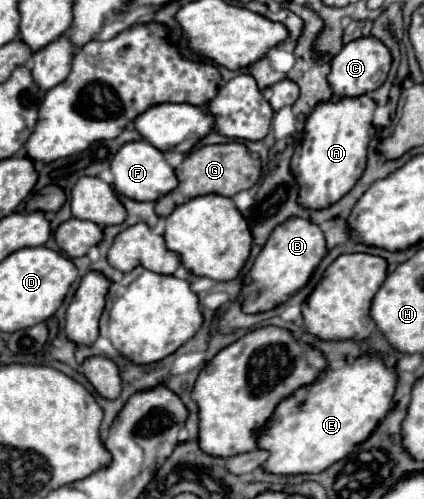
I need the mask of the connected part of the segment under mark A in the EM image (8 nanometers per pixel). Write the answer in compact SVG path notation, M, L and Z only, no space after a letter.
M368 96L332 98L318 104L306 120L306 134L292 156L292 174L300 186L298 202L308 208L328 208L358 182L366 168L368 144L376 134L372 116L376 102Z

